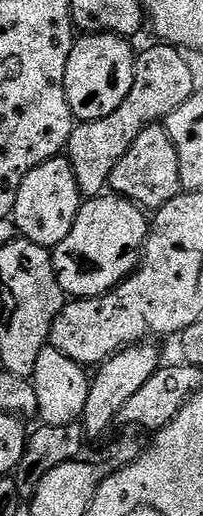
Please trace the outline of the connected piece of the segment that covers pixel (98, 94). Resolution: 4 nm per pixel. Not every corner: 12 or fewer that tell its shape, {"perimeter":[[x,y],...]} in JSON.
{"perimeter":[[114,33],[78,36],[65,94],[78,122],[127,99],[135,52]]}

